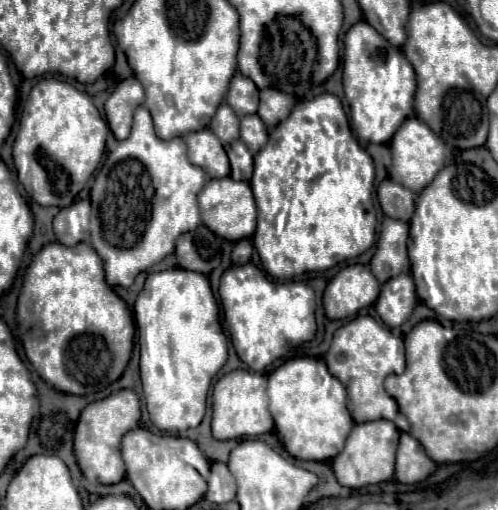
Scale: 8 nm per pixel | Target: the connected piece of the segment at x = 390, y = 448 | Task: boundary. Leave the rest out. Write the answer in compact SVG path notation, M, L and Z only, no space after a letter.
M374 420L374 422L356 424L346 440L344 450L332 462L338 482L348 488L362 488L366 484L378 484L378 482L392 480L398 438L400 438L400 430L390 420Z

